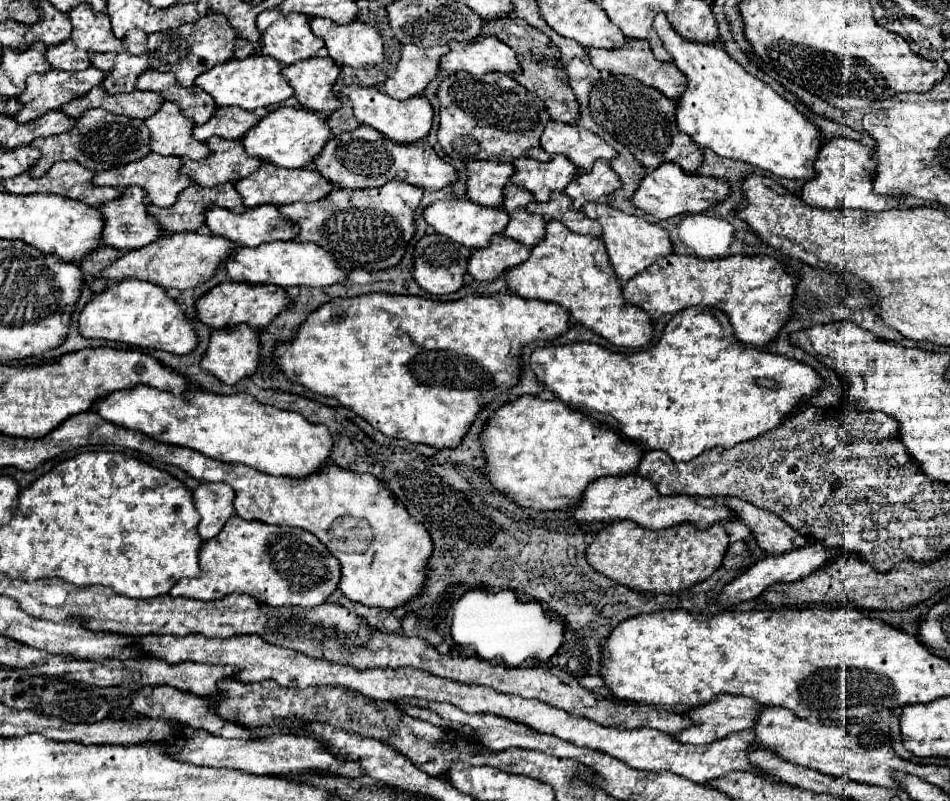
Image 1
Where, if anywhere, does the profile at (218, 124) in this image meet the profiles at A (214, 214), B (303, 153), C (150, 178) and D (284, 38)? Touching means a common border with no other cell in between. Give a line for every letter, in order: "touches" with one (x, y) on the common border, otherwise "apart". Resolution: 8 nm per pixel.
A: apart
B: touches (251, 128)
C: apart
D: apart

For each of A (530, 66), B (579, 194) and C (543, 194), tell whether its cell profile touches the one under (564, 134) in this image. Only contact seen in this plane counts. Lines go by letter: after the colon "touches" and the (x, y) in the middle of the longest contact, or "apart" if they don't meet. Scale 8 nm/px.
A: touches (563, 122)
B: touches (594, 164)
C: touches (568, 158)

